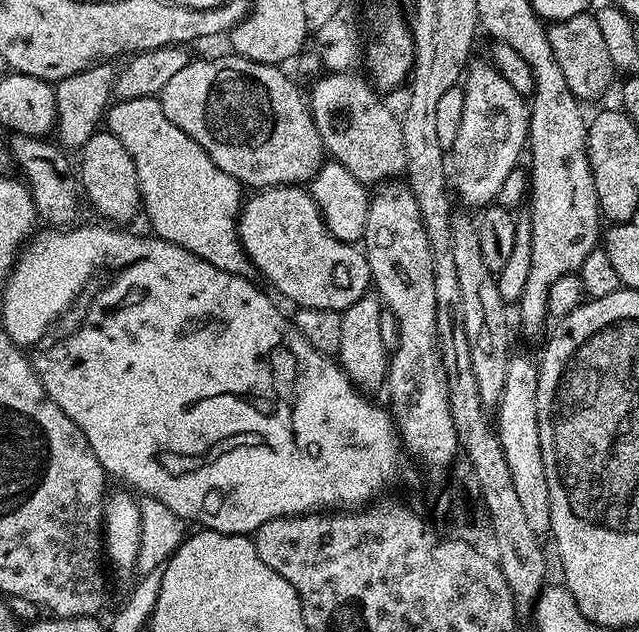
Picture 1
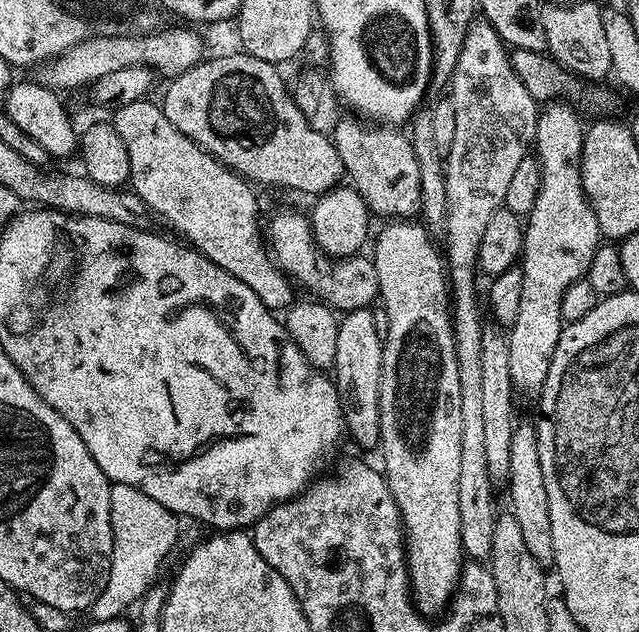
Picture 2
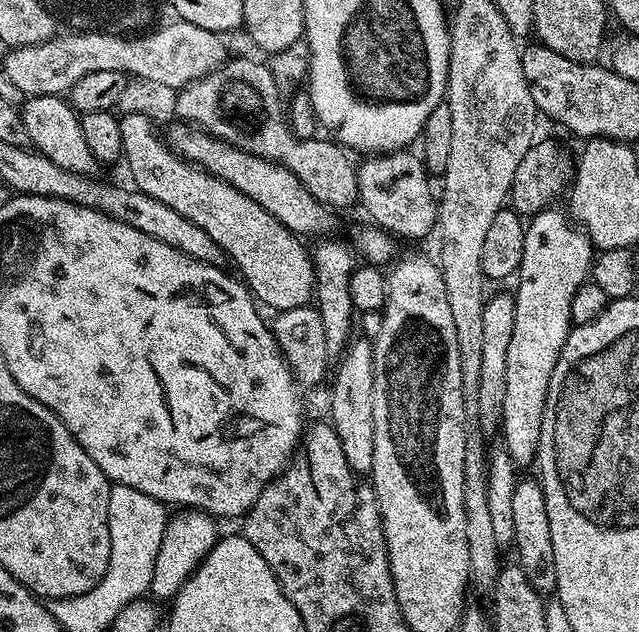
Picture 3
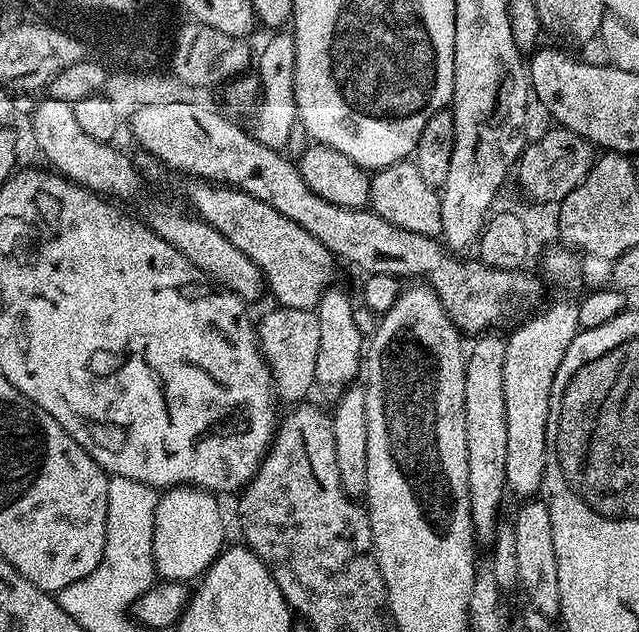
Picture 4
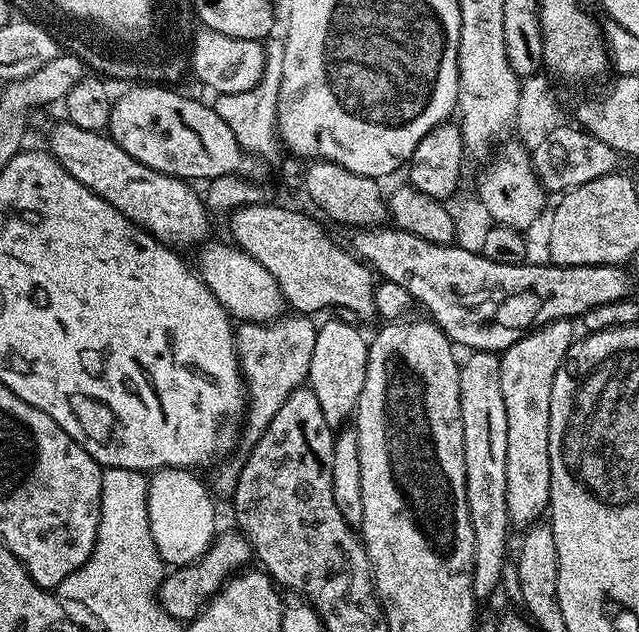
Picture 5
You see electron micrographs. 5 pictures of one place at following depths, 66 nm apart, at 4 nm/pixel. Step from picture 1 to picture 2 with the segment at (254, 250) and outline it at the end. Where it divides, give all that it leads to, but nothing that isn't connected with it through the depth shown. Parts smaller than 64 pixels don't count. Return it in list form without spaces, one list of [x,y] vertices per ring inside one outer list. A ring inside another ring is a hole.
[[[284,208],[272,216],[272,221],[266,224],[266,240],[270,245],[270,255],[276,265],[284,271],[289,280],[300,284],[305,288],[305,293],[311,294],[315,299],[325,303],[333,310],[341,313],[352,312],[356,308],[372,308],[377,303],[380,295],[378,286],[378,270],[371,259],[368,260],[364,254],[346,256],[340,259],[333,259],[316,247],[316,239],[312,237],[312,222],[307,215],[295,212],[292,208]]]

